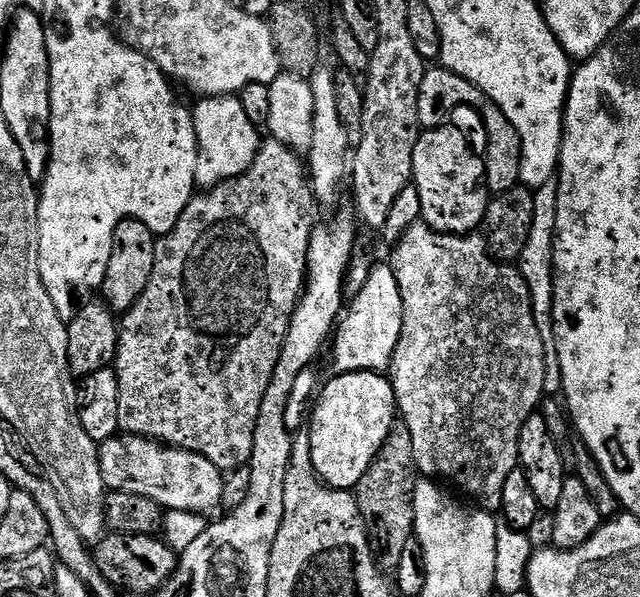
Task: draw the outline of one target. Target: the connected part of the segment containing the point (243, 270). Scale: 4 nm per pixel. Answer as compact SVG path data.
M267 139L259 146L252 165L239 177L212 185L206 191L192 197L181 219L173 227L173 231L162 234L155 251L155 267L149 281L149 287L141 295L132 309L122 314L119 325L119 347L115 353L113 369L116 369L119 383L119 396L125 410L125 421L131 424L132 434L142 434L154 439L162 439L167 443L181 443L185 449L196 450L212 459L228 457L233 463L243 463L250 458L255 447L255 432L261 415L271 380L275 375L281 355L283 343L291 329L291 320L295 309L305 292L305 278L308 275L307 256L311 251L311 237L315 234L317 202L312 189L308 166L304 158L290 149L288 145L274 139Z

